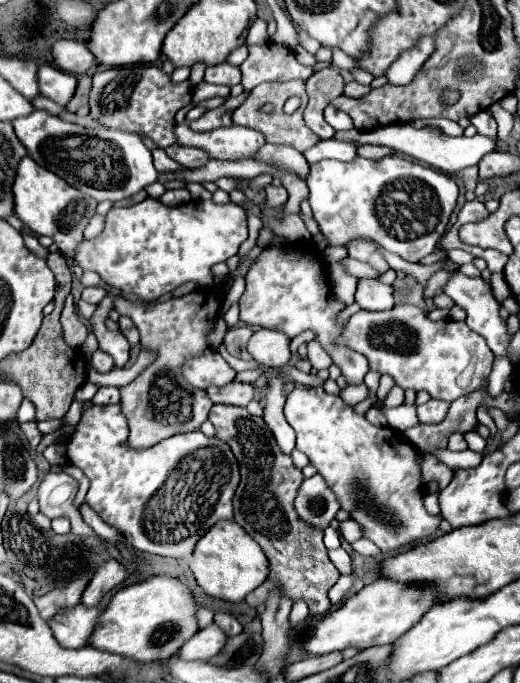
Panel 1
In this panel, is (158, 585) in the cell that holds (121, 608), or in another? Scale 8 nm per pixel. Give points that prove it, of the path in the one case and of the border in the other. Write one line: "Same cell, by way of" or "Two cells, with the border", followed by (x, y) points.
Same cell, by way of (138, 595)

